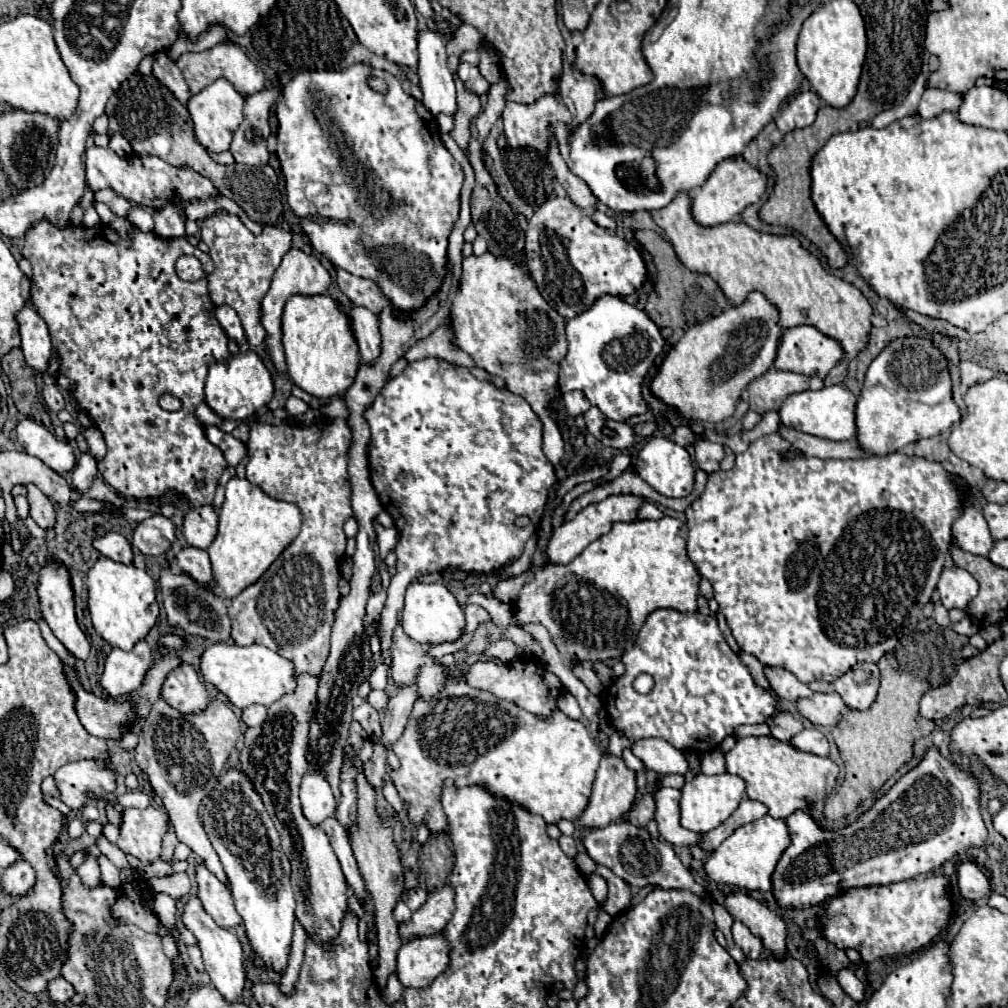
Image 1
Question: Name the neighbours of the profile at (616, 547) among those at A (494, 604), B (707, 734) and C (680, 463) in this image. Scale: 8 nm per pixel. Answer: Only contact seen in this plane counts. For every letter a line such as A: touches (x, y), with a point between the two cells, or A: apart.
A: touches (512, 613)
B: touches (646, 618)
C: apart

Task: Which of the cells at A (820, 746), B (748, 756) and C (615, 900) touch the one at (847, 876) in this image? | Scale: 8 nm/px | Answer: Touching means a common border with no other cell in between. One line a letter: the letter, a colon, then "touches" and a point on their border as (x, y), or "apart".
A: apart
B: touches (795, 812)
C: apart

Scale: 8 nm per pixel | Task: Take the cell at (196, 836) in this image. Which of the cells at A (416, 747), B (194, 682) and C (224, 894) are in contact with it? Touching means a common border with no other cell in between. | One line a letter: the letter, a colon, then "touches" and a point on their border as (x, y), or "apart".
A: apart
B: touches (179, 710)
C: touches (213, 873)

